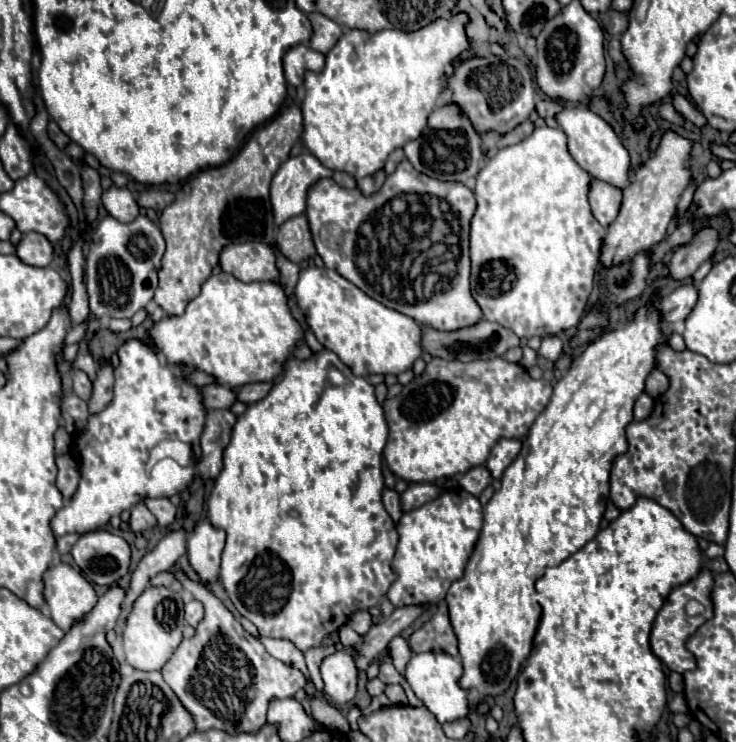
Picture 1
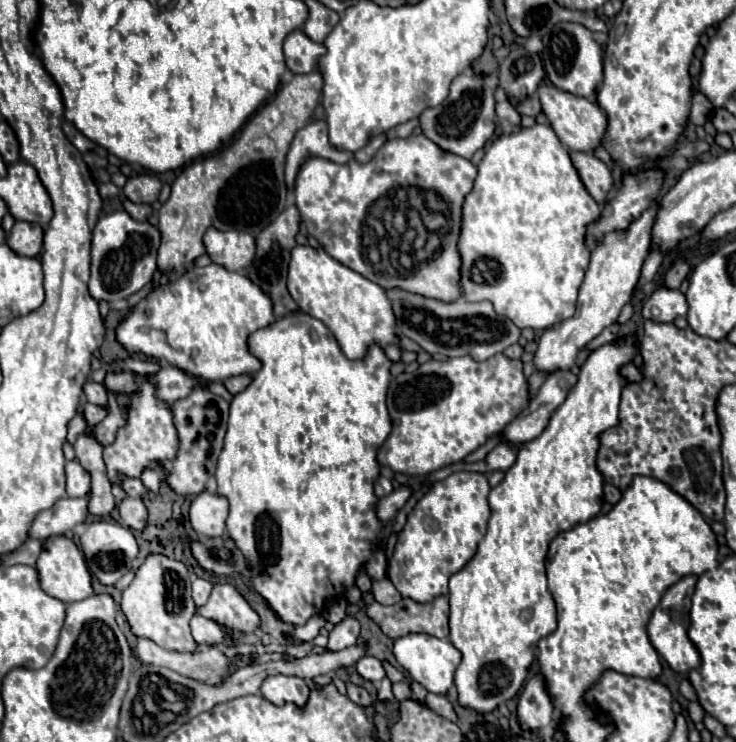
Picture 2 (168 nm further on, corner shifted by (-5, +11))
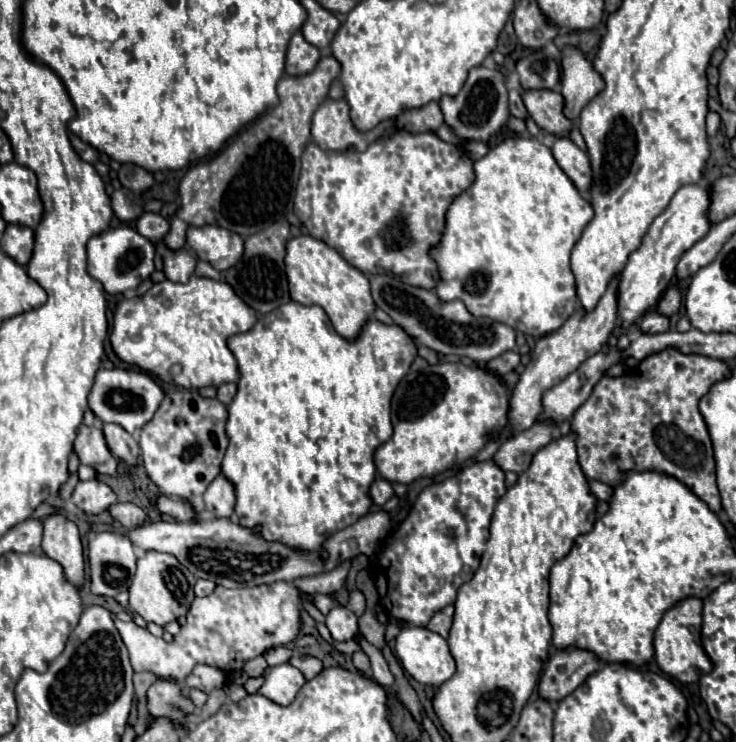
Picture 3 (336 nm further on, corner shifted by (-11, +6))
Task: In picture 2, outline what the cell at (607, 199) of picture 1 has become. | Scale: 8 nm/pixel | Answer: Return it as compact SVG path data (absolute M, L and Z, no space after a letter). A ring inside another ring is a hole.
M569 152L569 156L587 192L599 206L603 206L607 202L607 196L615 188L609 166L595 158L591 152Z

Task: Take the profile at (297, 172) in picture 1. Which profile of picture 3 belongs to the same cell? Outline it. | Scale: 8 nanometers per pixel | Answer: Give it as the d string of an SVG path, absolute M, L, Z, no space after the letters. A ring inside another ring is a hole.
M327 99L313 115L311 141L323 151L327 149L327 151L345 153L351 147L355 151L365 151L385 129L389 129L393 125L395 125L395 121L387 121L369 133L359 133L351 125L345 99L339 99L339 101Z

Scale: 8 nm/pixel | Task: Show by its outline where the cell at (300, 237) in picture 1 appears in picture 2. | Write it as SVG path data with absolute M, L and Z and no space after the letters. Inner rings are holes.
M287 206L267 228L263 228L257 238L255 238L255 258L253 258L253 268L245 270L245 276L253 280L273 302L273 314L275 316L285 316L293 310L297 310L295 300L289 296L285 280L287 280L287 262L291 248L295 246L295 236L299 232L299 212L295 206Z

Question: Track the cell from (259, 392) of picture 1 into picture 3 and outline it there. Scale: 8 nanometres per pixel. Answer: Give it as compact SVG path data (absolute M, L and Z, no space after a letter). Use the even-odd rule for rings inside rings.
M225 383L225 385L219 387L217 397L219 397L219 401L223 401L225 405L229 405L229 403L233 401L235 393L237 393L237 385L235 385L235 383Z

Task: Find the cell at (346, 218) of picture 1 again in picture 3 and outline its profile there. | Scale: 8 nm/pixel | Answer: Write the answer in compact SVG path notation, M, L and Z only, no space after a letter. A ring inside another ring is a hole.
M397 131L387 139L371 143L365 153L327 153L309 143L301 157L301 165L295 215L303 221L313 239L333 247L349 265L357 267L365 275L389 273L413 287L437 287L439 269L429 251L441 243L449 205L475 181L473 161L459 145L445 143L435 133L413 135L407 131Z

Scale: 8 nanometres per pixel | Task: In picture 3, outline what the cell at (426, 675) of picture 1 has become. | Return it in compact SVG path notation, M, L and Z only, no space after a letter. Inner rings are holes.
M407 625L405 629L401 629L399 635L397 635L397 639L395 639L395 655L397 655L397 659L401 661L403 669L405 669L415 681L419 681L419 683L423 683L423 685L439 687L439 685L443 685L447 679L451 679L453 673L457 671L455 659L453 659L451 651L449 651L447 641L445 641L441 635L437 635L437 633L433 633L433 631L425 629L425 627Z

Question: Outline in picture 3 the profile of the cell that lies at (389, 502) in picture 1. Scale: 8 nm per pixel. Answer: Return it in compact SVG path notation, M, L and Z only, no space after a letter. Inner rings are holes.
M377 477L377 479L373 481L369 493L371 493L371 499L375 501L375 505L385 505L385 503L395 495L391 483L389 483L387 479L383 479L383 477Z

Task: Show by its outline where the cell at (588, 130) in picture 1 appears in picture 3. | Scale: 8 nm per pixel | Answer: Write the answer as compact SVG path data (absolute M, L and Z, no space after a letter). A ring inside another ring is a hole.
M555 89L523 91L523 101L529 115L543 131L555 137L569 137L573 129L573 121L563 113L565 99L559 91Z

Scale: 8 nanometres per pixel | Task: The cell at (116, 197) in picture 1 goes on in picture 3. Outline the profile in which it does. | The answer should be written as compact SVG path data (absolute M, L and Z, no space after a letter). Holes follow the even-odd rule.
M147 211L137 219L137 229L139 229L139 233L143 233L143 237L151 237L151 241L157 243L169 231L169 223L159 213L149 213Z

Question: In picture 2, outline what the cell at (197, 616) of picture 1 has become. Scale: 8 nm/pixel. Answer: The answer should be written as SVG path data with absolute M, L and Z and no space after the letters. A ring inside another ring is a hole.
M195 578L193 580L193 600L197 606L203 606L209 600L209 594L213 590L213 584L205 578Z

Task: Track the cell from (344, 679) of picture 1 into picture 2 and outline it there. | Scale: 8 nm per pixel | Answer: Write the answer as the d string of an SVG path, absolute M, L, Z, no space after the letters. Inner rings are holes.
M353 616L343 618L339 624L333 626L333 630L329 632L329 644L327 650L345 650L349 646L355 646L357 638L359 638L359 622Z

